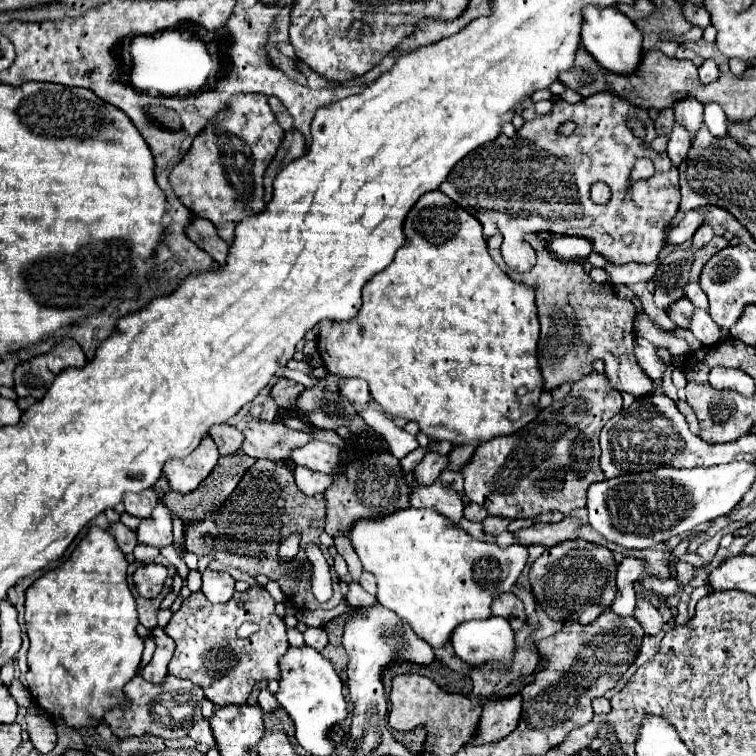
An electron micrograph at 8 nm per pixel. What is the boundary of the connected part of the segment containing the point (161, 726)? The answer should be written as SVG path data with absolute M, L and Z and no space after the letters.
M137 675L127 687L125 695L131 701L129 709L111 709L105 715L107 725L111 731L125 739L125 737L141 737L141 735L157 735L157 737L167 737L167 739L181 739L187 735L189 727L197 723L197 719L205 719L201 713L201 703L205 701L205 695L199 685L167 675L163 683L153 685L145 681L141 675Z

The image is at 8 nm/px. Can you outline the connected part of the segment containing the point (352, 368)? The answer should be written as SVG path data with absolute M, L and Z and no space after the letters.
M437 203L433 205L419 205L409 211L405 219L405 235L407 241L397 251L393 263L381 271L381 275L375 275L363 291L363 305L357 313L357 319L349 319L345 323L333 323L333 321L321 321L319 323L319 341L317 349L323 359L323 365L329 373L339 377L361 377L369 383L371 397L375 403L381 405L383 413L391 417L401 417L405 421L415 421L429 439L435 441L449 441L453 445L463 443L485 443L489 439L501 437L501 435L513 435L521 431L531 419L537 417L539 409L539 397L543 391L541 383L541 371L537 367L537 341L539 341L539 319L537 319L537 307L535 307L535 291L531 287L525 287L523 283L517 283L509 279L499 265L491 259L487 251L487 241L481 233L481 223L469 215L461 207L441 207Z

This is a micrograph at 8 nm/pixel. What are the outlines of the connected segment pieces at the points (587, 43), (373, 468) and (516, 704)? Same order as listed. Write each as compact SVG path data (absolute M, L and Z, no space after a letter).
M585 7L581 37L583 37L583 47L589 51L589 55L593 55L593 59L601 67L605 67L605 71L611 71L617 75L631 75L641 65L641 57L643 57L641 31L635 27L635 23L629 17L625 17L617 9Z
M373 451L371 455L345 465L345 469L333 477L333 485L325 491L325 499L325 531L333 537L337 537L337 533L347 535L353 523L357 523L359 519L383 519L399 509L411 507L405 473L399 465L399 459L393 457L389 451Z
M513 695L503 701L487 703L483 707L481 719L477 723L477 731L465 747L485 745L485 743L493 743L497 739L503 739L505 735L509 735L517 727L519 715L521 715L521 697L519 695Z

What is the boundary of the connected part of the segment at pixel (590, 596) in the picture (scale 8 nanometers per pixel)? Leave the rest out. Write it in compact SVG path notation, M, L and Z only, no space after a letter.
M571 539L547 547L543 555L531 565L529 581L537 605L555 621L591 623L607 611L617 595L617 563L607 547L589 543L585 539Z

